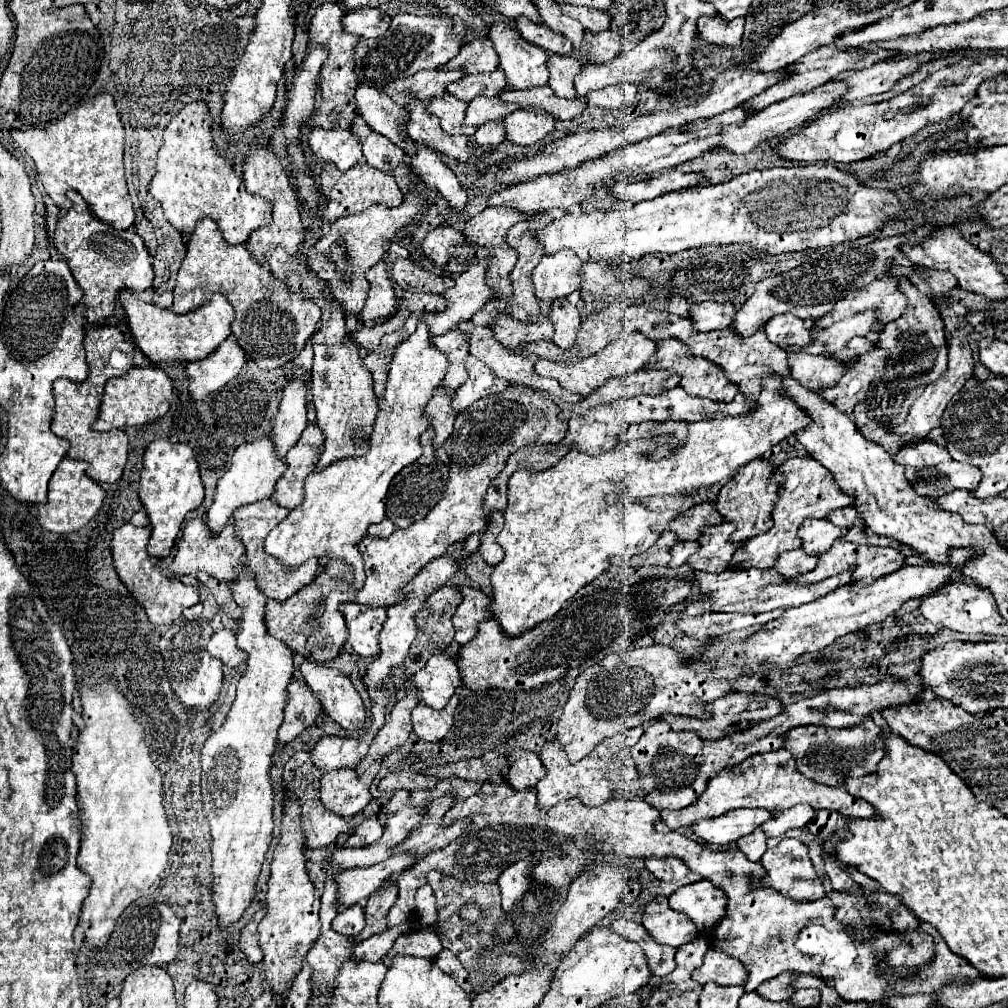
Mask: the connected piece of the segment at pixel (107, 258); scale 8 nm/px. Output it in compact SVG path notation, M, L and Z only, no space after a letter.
M70 189L68 199L74 205L64 217L58 219L54 245L58 253L68 261L70 271L84 293L82 303L86 305L86 321L90 325L96 325L102 319L112 315L116 293L120 289L144 291L152 287L152 281L154 281L152 259L144 247L144 241L132 229L118 231L110 227L108 223L96 219L88 211L88 205L84 203L78 191Z

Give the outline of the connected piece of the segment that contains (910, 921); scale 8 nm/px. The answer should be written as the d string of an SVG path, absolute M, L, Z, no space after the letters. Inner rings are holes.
M905 906L892 911L892 923L897 932L913 931L918 928L919 921ZM914 916L914 919L913 919Z

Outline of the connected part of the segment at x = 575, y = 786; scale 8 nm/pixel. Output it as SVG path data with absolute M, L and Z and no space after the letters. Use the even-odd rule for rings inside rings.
M636 727L636 729L628 729L624 733L618 733L614 737L608 737L598 747L594 747L594 751L590 755L586 755L578 763L570 763L566 759L566 751L562 751L562 745L556 739L546 741L538 755L546 767L546 777L540 779L536 785L538 805L550 807L550 805L556 805L556 803L560 803L564 799L572 799L572 797L578 797L584 805L590 805L590 807L602 805L608 799L618 799L625 795L642 799L646 792L636 781L638 775L636 775L636 767L634 767L634 761L630 755L632 745L640 739L642 731L644 731L642 727Z

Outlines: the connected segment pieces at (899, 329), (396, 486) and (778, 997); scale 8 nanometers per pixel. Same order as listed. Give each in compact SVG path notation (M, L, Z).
M902 279L900 289L908 297L908 307L904 309L900 319L886 323L886 327L878 337L878 347L890 353L886 361L886 373L874 379L866 399L854 407L854 423L860 429L860 433L866 435L866 439L870 441L880 443L886 451L892 451L896 447L900 449L902 441L898 439L898 435L888 433L884 425L904 421L914 399L922 395L926 385L936 381L946 371L946 353L948 353L944 323L934 303L926 295L922 295L908 279Z
M428 429L426 433L420 435L420 443L424 449L422 457L418 461L414 461L412 465L404 467L390 485L388 503L386 503L386 517L392 519L392 523L396 527L410 527L414 521L424 519L432 511L432 507L438 503L438 499L442 499L442 491L446 489L446 479L450 477L450 471L436 457L436 451L432 447L432 439L434 439L434 429Z
M782 973L762 983L758 987L758 991L774 991L774 992L757 992L761 997L770 1001L787 1001L794 993L791 982L796 978L796 973Z

